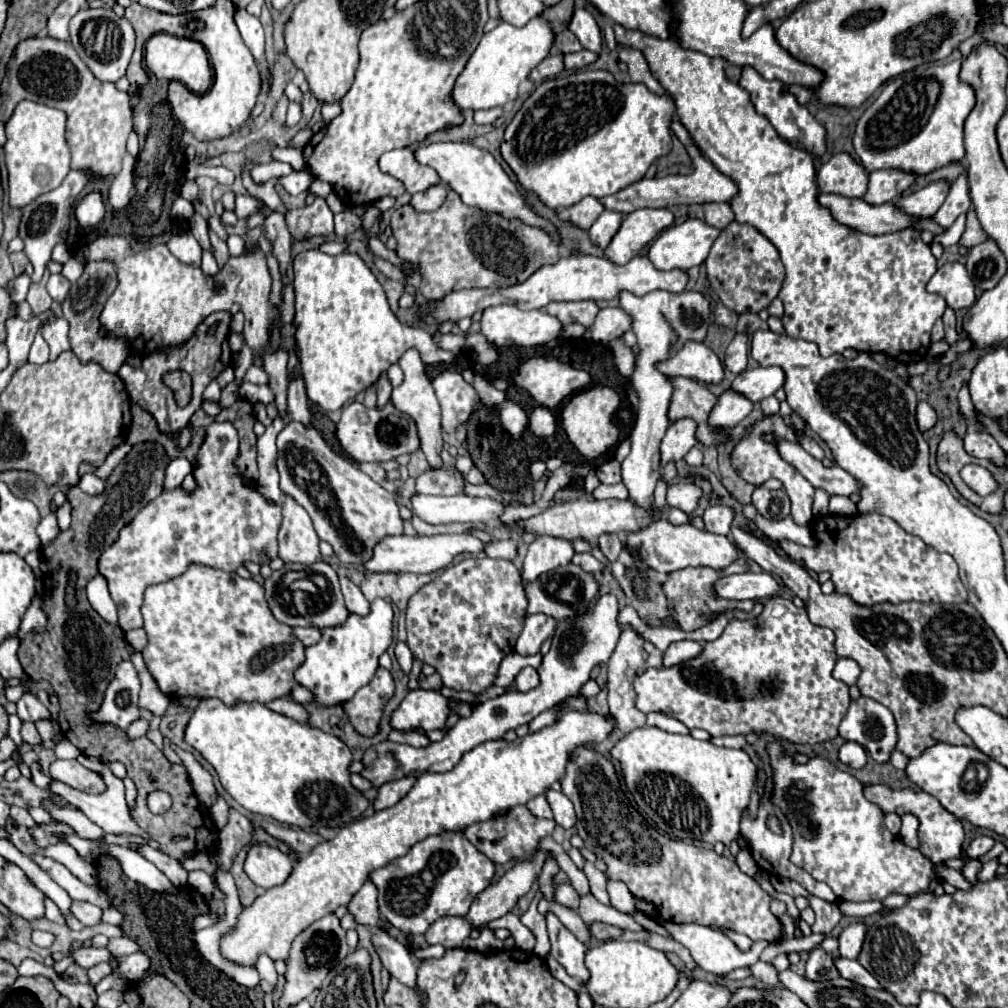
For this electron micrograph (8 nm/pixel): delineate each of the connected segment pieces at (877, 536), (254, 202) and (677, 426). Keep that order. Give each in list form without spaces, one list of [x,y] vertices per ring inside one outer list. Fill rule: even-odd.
[[[866,513],[862,517],[818,517],[812,521],[818,547],[808,549],[792,541],[782,541],[784,551],[802,561],[808,571],[830,571],[836,593],[850,595],[860,605],[876,603],[964,603],[968,593],[958,577],[958,565],[952,555],[928,547],[922,539],[908,535],[892,519]]]
[[[242,195],[242,197],[236,197],[236,215],[240,219],[248,217],[248,215],[254,215],[262,211],[266,217],[272,213],[270,207],[266,207],[258,197],[252,197],[252,195]]]
[[[676,419],[660,445],[660,453],[662,453],[662,465],[666,465],[668,461],[678,461],[682,459],[694,445],[698,443],[696,439],[696,421],[694,419]]]

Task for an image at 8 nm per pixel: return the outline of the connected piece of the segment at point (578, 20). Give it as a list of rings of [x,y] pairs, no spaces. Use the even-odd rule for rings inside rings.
[[[576,7],[574,17],[572,17],[568,29],[578,37],[578,41],[582,43],[584,49],[600,55],[602,35],[600,35],[600,29],[598,29],[594,17],[584,7]]]

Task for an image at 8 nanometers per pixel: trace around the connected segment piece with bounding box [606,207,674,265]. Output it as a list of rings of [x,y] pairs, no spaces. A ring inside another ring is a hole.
[[[636,209],[628,213],[606,247],[606,257],[614,263],[628,263],[636,257],[650,241],[658,237],[664,229],[674,223],[674,213],[670,209]]]

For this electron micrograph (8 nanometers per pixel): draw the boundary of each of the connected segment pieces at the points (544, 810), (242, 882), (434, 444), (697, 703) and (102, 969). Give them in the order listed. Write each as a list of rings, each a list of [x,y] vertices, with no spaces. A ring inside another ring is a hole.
[[[538,795],[536,799],[530,799],[528,803],[526,803],[526,807],[532,811],[532,815],[536,815],[536,817],[544,817],[544,819],[552,819],[552,809],[550,809],[550,805],[548,805],[548,801],[546,801],[546,797],[544,795]]]
[[[242,847],[242,851],[236,855],[236,859],[234,859],[234,863],[232,863],[232,877],[234,877],[234,881],[236,881],[236,885],[238,885],[238,893],[240,893],[240,903],[244,905],[244,907],[248,907],[264,889],[262,887],[258,887],[256,883],[252,883],[248,877],[246,877],[246,873],[244,873],[244,869],[242,869],[242,865],[244,865],[244,859],[246,859],[246,853],[248,853],[248,847]]]
[[[408,349],[398,365],[402,367],[404,371],[404,383],[400,387],[394,387],[392,391],[392,403],[398,411],[410,415],[414,421],[416,421],[416,427],[418,427],[418,435],[420,435],[420,443],[422,443],[422,451],[428,459],[428,463],[434,467],[434,469],[440,469],[442,467],[442,459],[440,459],[440,451],[442,451],[442,431],[440,431],[440,405],[438,405],[438,399],[434,395],[434,389],[424,373],[424,363],[420,359],[420,353],[416,349]]]
[[[772,597],[768,599],[764,611],[754,617],[754,619],[732,619],[726,629],[722,631],[722,635],[714,641],[708,641],[702,645],[702,653],[696,659],[688,659],[688,663],[680,663],[674,667],[660,667],[660,669],[646,669],[642,675],[638,675],[634,679],[634,689],[638,693],[638,701],[636,707],[642,713],[650,713],[650,711],[658,711],[670,717],[680,719],[686,727],[690,729],[704,729],[708,731],[712,737],[722,737],[722,735],[748,735],[748,733],[758,733],[758,735],[772,735],[784,743],[800,743],[800,745],[816,745],[816,743],[824,743],[824,741],[832,741],[838,737],[838,727],[840,721],[844,719],[848,705],[850,705],[850,687],[846,683],[840,683],[838,679],[832,677],[832,667],[836,665],[836,649],[834,649],[834,631],[828,627],[820,627],[814,625],[808,619],[806,609],[796,607],[790,599],[782,599],[782,597]]]
[[[98,963],[98,965],[94,965],[94,967],[88,969],[88,981],[92,985],[96,985],[96,983],[100,983],[110,973],[112,973],[112,967],[108,963]]]

